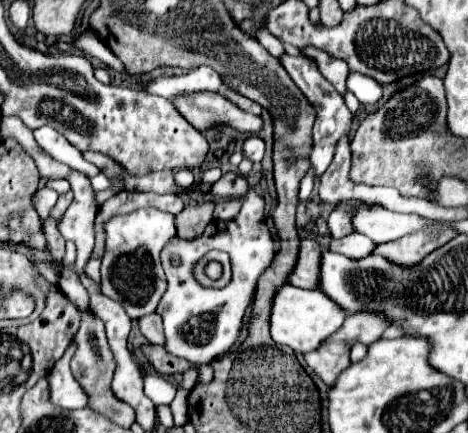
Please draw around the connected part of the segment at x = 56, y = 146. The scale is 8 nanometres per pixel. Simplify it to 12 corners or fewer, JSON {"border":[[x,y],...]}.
{"border":[[51,126],[33,132],[55,160],[93,178],[99,168]]}

